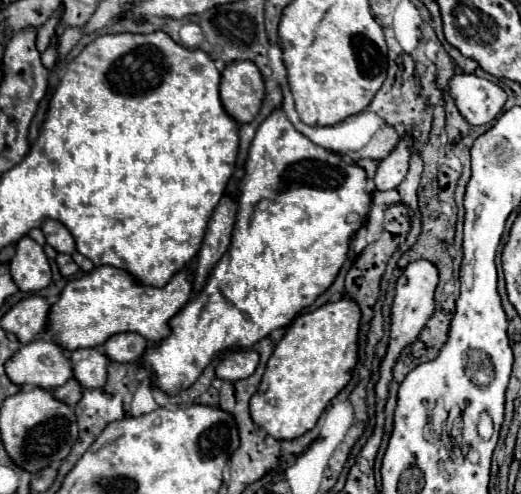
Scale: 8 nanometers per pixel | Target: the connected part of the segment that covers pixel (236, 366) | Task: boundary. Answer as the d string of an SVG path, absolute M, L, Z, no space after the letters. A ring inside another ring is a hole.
M247 349L243 353L229 353L227 359L219 361L215 371L219 379L239 381L239 379L247 379L249 375L253 375L253 371L257 369L257 363L259 363L259 355Z

